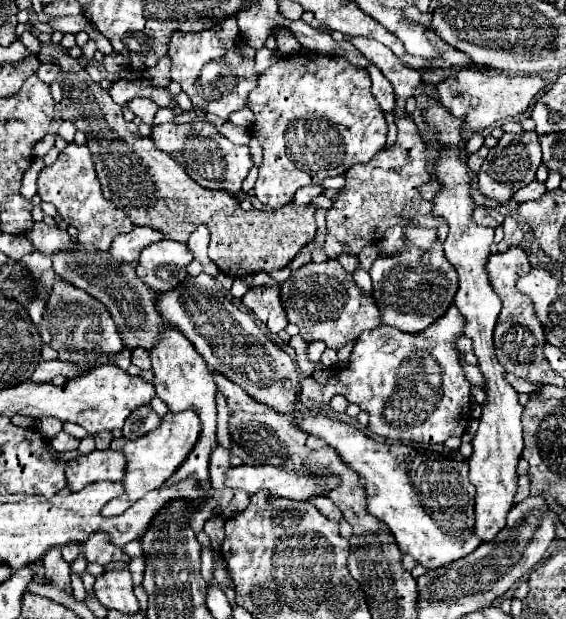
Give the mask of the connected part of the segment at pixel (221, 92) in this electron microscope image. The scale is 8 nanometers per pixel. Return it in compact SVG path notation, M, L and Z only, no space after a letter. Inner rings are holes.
M226 18L204 32L174 32L168 44L168 56L172 58L172 80L182 86L196 108L204 108L222 120L228 120L232 112L244 108L250 90L258 84L254 54L256 50L250 48L240 36L236 18Z

